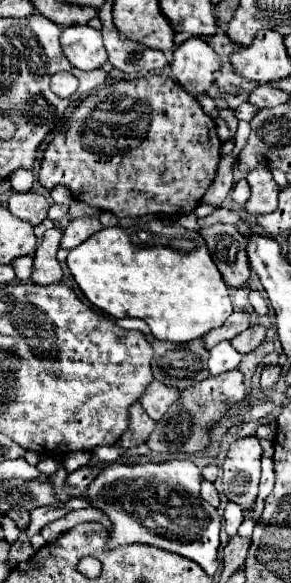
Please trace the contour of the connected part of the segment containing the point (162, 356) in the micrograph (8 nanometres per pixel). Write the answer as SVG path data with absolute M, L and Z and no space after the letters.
M201 339L189 341L185 345L171 341L153 341L151 347L155 351L151 369L157 381L183 391L209 377L209 371L205 369L207 349L203 347Z

